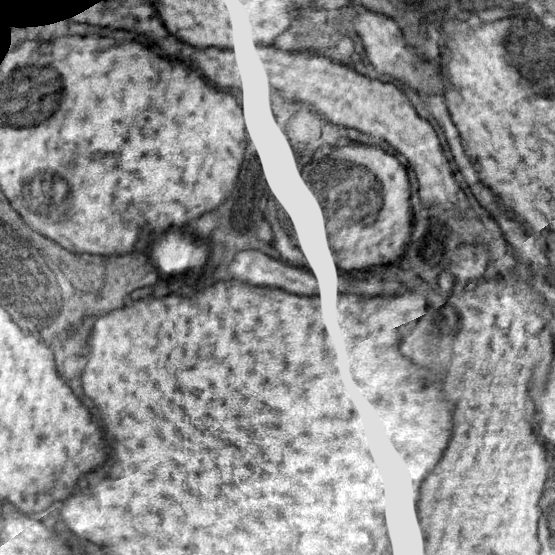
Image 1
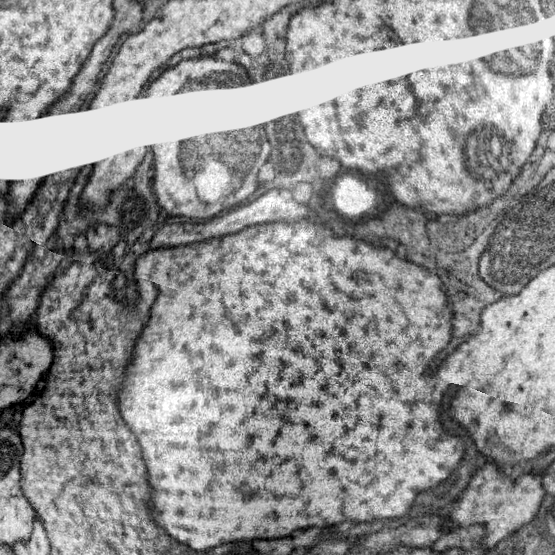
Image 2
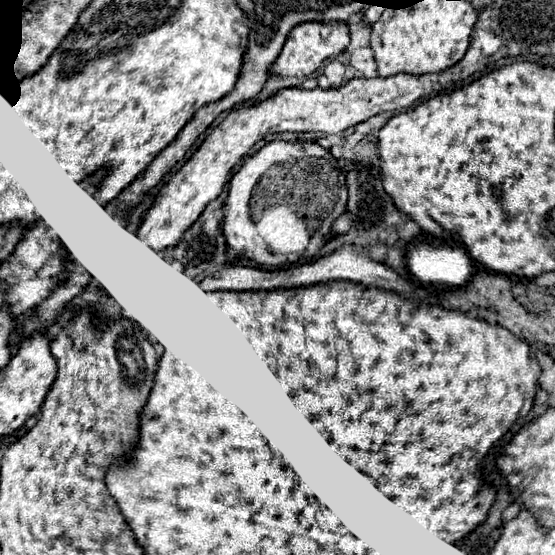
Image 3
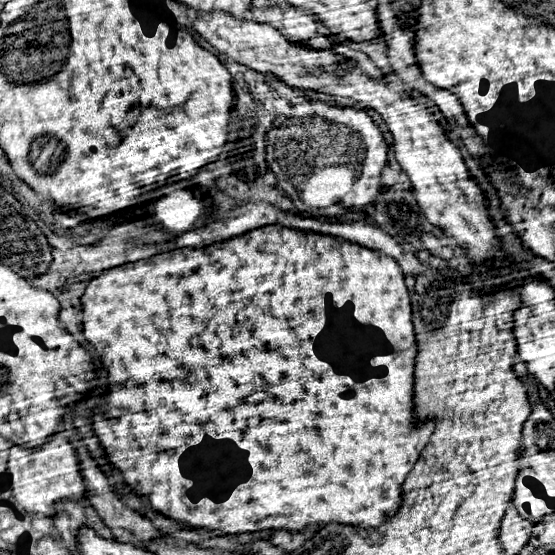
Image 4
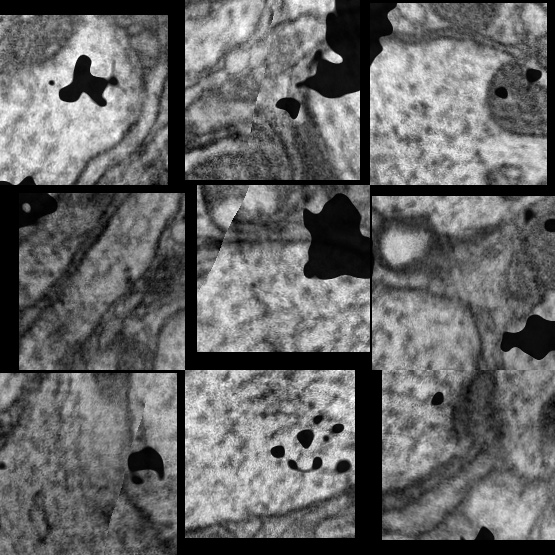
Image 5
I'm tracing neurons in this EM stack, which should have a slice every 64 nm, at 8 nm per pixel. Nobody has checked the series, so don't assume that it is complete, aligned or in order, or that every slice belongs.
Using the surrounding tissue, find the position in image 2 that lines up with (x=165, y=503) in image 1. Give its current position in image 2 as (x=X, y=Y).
(x=362, y=446)

